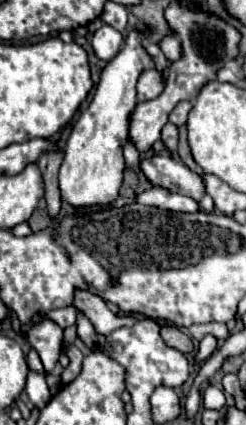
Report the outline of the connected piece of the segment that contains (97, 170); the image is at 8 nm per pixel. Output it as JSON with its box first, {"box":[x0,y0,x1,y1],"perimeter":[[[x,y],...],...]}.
{"box":[59,30,155,206],"perimeter":[[[149,30],[127,32],[121,52],[103,68],[91,104],[77,118],[73,132],[65,144],[65,158],[59,172],[59,188],[63,200],[73,206],[109,204],[119,196],[125,172],[123,146],[129,140],[129,114],[137,106],[135,84],[141,72],[155,68],[153,58],[145,52],[143,46],[147,34]]]}

